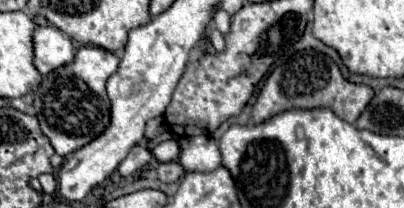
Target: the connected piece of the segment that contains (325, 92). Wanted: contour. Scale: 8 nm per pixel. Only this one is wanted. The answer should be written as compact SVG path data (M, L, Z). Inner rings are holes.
M308 26L304 36L292 46L288 60L278 64L272 70L272 74L268 76L268 80L264 82L264 86L256 98L256 104L252 108L252 120L256 124L260 124L284 110L320 108L322 106L322 108L332 108L336 112L336 116L354 124L358 120L358 116L362 114L362 110L372 100L372 96L374 96L374 90L370 86L348 82L342 76L338 64L328 54L328 46L324 42L320 42L318 38L314 38L310 32L310 26ZM320 78L322 78L322 84L320 84Z

